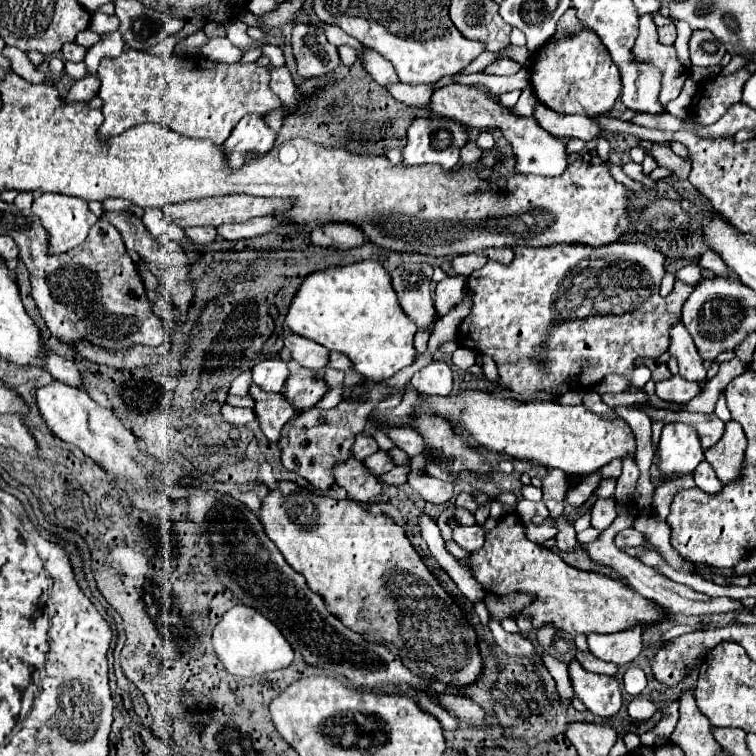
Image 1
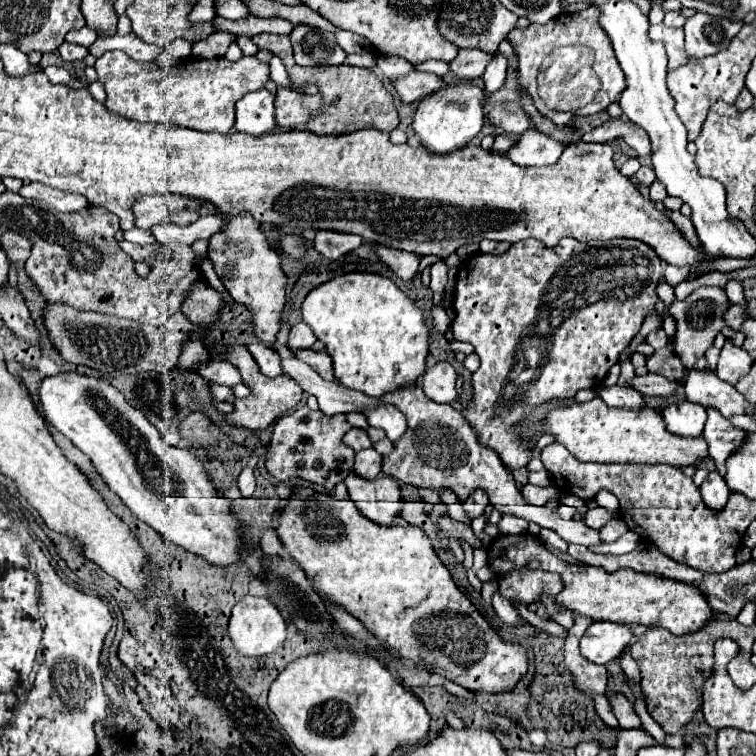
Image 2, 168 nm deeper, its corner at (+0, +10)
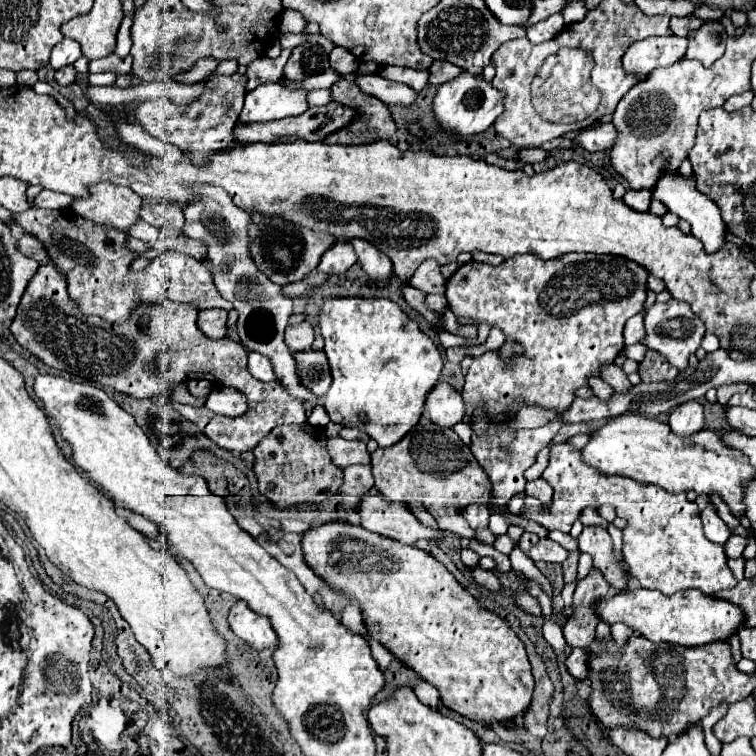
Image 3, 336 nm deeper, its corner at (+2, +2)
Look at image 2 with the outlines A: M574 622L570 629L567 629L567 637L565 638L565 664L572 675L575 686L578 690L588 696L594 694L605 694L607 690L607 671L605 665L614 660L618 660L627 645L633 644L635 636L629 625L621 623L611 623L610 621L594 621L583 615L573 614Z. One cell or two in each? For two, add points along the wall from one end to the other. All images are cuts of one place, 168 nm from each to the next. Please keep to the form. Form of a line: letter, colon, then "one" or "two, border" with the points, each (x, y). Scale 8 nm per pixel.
A: two, border (594, 621), (579, 639), (579, 652), (593, 663), (604, 665)

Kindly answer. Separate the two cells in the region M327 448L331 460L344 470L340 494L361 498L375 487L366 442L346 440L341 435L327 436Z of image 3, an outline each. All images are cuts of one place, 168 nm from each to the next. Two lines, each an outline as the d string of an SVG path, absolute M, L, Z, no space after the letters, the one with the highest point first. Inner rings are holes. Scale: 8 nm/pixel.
M341 435L327 436L327 448L331 460L342 470L349 465L371 464L366 442L346 440Z
M355 464L344 468L343 483L339 493L346 495L356 495L361 498L370 489L375 487L374 478L371 473L371 464Z

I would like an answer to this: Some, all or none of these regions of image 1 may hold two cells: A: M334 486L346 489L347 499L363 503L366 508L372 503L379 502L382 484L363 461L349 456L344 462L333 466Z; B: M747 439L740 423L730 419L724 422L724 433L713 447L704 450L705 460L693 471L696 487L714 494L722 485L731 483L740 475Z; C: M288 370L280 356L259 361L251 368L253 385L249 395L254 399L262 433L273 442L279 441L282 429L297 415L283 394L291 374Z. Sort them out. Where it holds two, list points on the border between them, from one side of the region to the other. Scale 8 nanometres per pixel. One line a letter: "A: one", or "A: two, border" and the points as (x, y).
A: one
B: two, border (705, 459), (714, 472), (722, 484)
C: two, border (253, 384), (255, 383), (261, 389), (268, 392), (282, 393)

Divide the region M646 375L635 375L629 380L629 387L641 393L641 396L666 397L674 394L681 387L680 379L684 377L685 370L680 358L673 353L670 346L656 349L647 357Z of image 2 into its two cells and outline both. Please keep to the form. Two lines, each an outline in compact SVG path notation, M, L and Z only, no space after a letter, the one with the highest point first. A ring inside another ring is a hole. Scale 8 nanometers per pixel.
M670 346L656 349L647 358L646 367L649 373L677 382L680 382L680 379L685 375L684 366L682 366L680 358L673 353Z
M647 373L646 375L635 375L634 378L629 380L629 387L641 393L641 396L657 396L666 397L674 394L681 387L681 383L677 381L669 381L665 377Z

